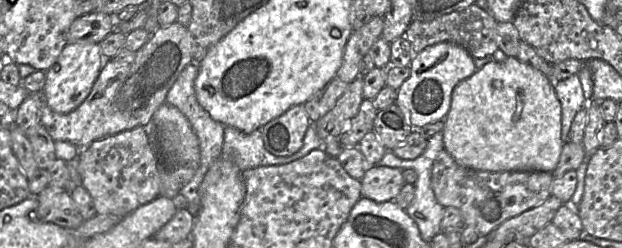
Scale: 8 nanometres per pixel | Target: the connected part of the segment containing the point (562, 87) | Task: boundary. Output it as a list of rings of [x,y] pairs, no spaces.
[[[574,74],[564,80],[551,80],[558,100],[561,103],[561,139],[562,143],[570,142],[569,131],[576,113],[586,106],[582,85],[578,74]]]

